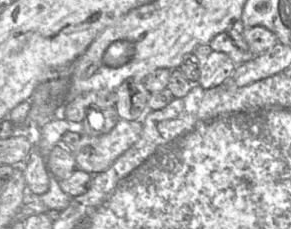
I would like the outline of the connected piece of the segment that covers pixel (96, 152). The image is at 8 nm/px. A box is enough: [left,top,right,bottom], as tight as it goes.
[75,119,142,175]

